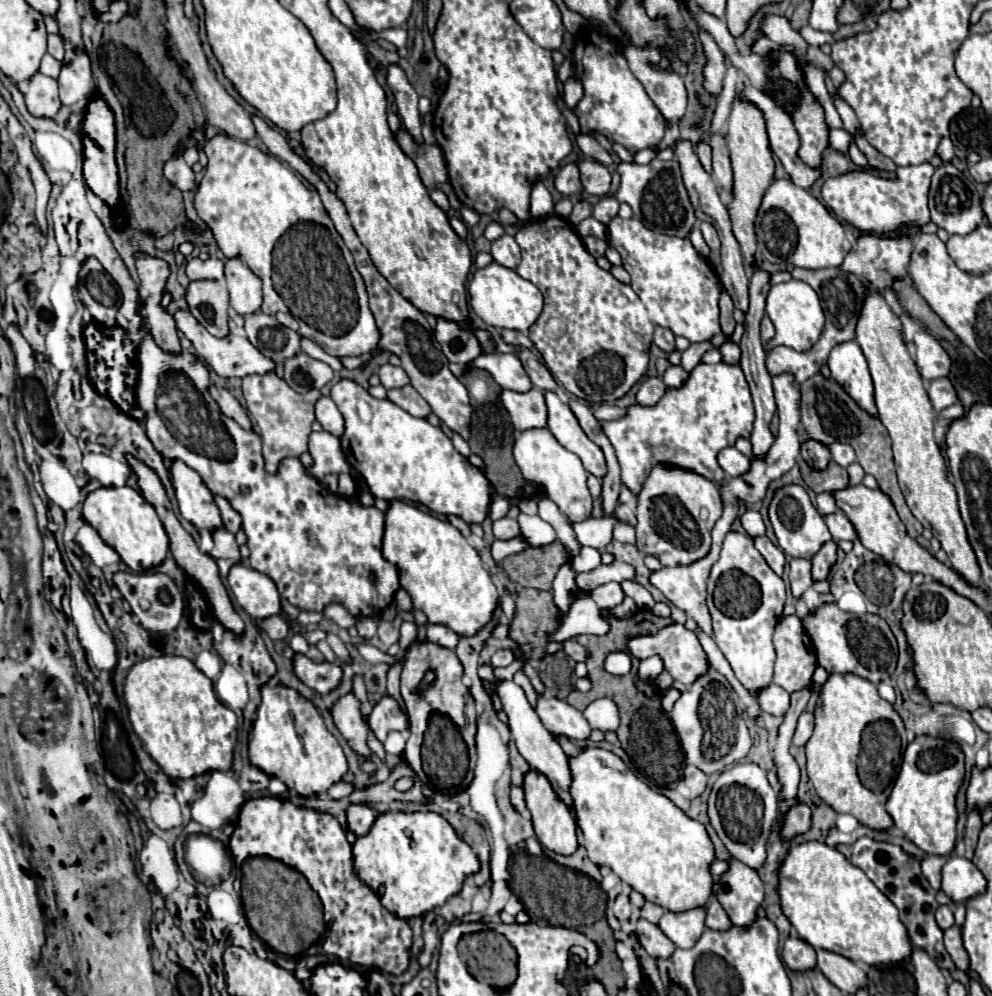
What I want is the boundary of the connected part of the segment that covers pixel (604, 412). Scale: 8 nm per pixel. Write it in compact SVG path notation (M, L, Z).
M602 404L602 406L598 406L596 410L594 410L594 416L596 416L596 420L620 420L620 418L624 418L626 416L626 410L624 408L618 408L618 406L614 406L614 404Z

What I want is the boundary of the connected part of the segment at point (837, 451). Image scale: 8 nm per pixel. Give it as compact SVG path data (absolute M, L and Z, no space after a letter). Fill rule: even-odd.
M834 442L830 444L830 452L832 452L832 460L840 466L848 466L856 460L856 452L850 444L842 444L842 442Z

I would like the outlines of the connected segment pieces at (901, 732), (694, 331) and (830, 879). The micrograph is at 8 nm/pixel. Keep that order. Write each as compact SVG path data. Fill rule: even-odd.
M830 674L820 690L820 706L822 710L816 706L814 712L814 734L806 744L808 778L834 812L852 814L868 828L888 830L894 822L886 814L884 802L902 762L906 736L902 718L890 702L878 696L870 680L856 674Z
M616 216L608 224L608 244L622 256L622 266L632 278L630 286L656 326L668 328L674 336L684 336L690 342L712 340L712 336L722 332L718 322L718 276L692 248L688 238L658 234L646 228L638 218L622 220Z
M810 840L790 846L778 866L778 896L782 914L796 928L798 936L814 948L824 948L866 964L900 962L912 952L896 906L860 868L852 866L836 848L824 842Z

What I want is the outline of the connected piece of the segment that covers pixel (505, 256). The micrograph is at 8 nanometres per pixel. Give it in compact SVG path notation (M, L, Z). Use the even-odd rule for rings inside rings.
M504 234L504 236L500 236L498 240L492 242L490 254L500 266L506 266L510 270L514 270L520 262L520 248L518 248L514 236L508 236L508 234Z

